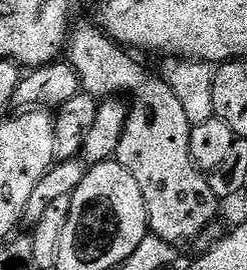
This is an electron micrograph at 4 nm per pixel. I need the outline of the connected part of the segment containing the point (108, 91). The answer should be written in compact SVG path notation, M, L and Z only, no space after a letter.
M76 26L74 30L70 32L69 42L65 48L66 58L71 64L71 68L77 73L79 77L79 85L84 95L91 95L96 101L102 101L105 99L110 99L112 97L128 97L127 95L132 95L135 100L130 100L129 110L127 113L127 120L125 121L125 133L121 133L121 145L117 149L115 154L115 159L126 169L129 173L129 177L133 177L133 181L137 181L137 185L141 189L141 197L145 197L145 209L147 210L147 225L150 234L161 237L165 241L174 243L176 245L182 245L182 243L187 243L190 239L195 239L198 235L202 236L206 232L207 228L212 226L216 222L215 214L218 213L219 207L221 207L221 201L213 193L213 189L209 185L207 180L207 175L199 170L199 167L193 161L191 156L191 128L192 124L189 121L189 117L185 117L185 105L183 104L183 99L177 97L177 93L173 93L173 89L164 81L162 78L154 79L137 60L134 59L136 56L132 54L130 50L124 49L120 44L116 43L114 39L107 36L106 31L100 29L98 26L95 27L79 27Z

